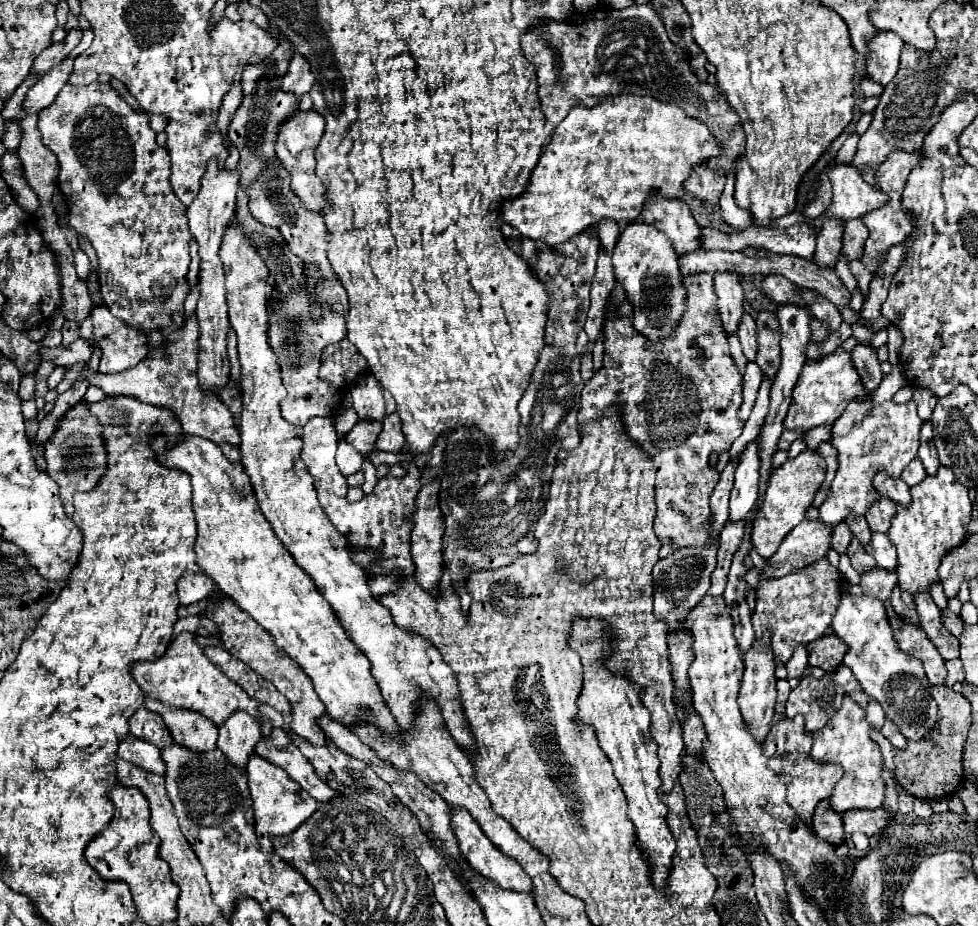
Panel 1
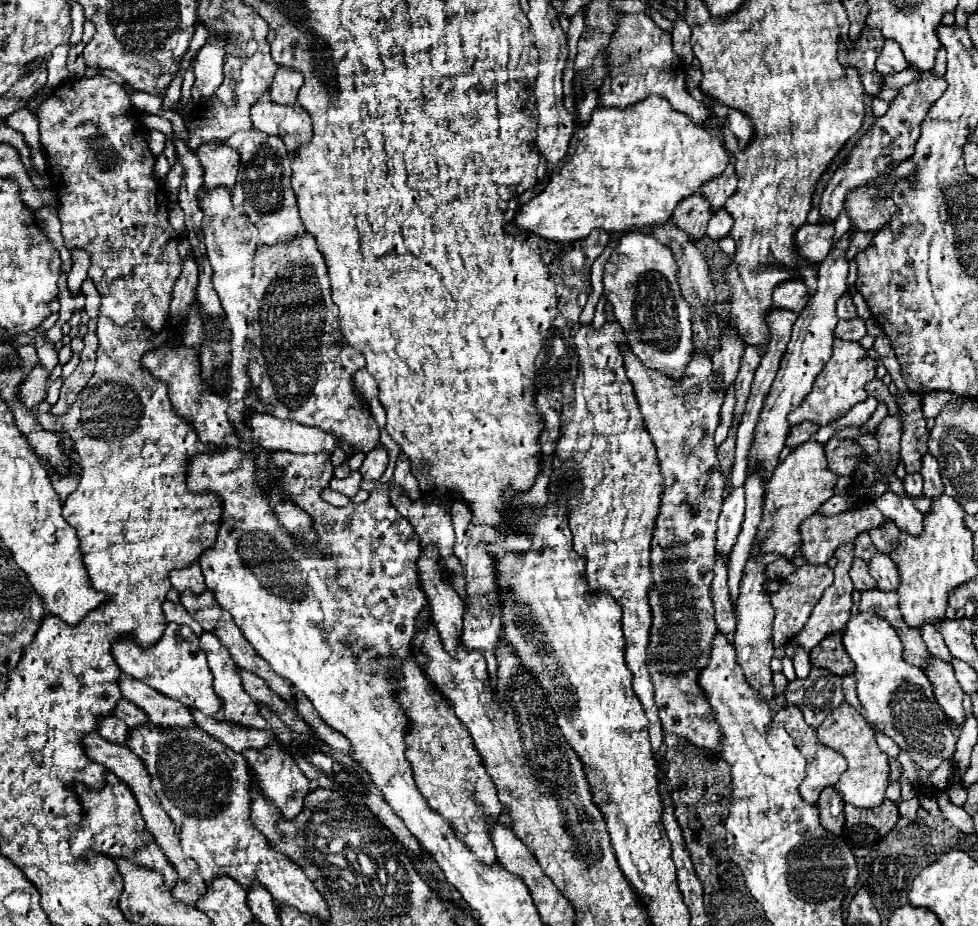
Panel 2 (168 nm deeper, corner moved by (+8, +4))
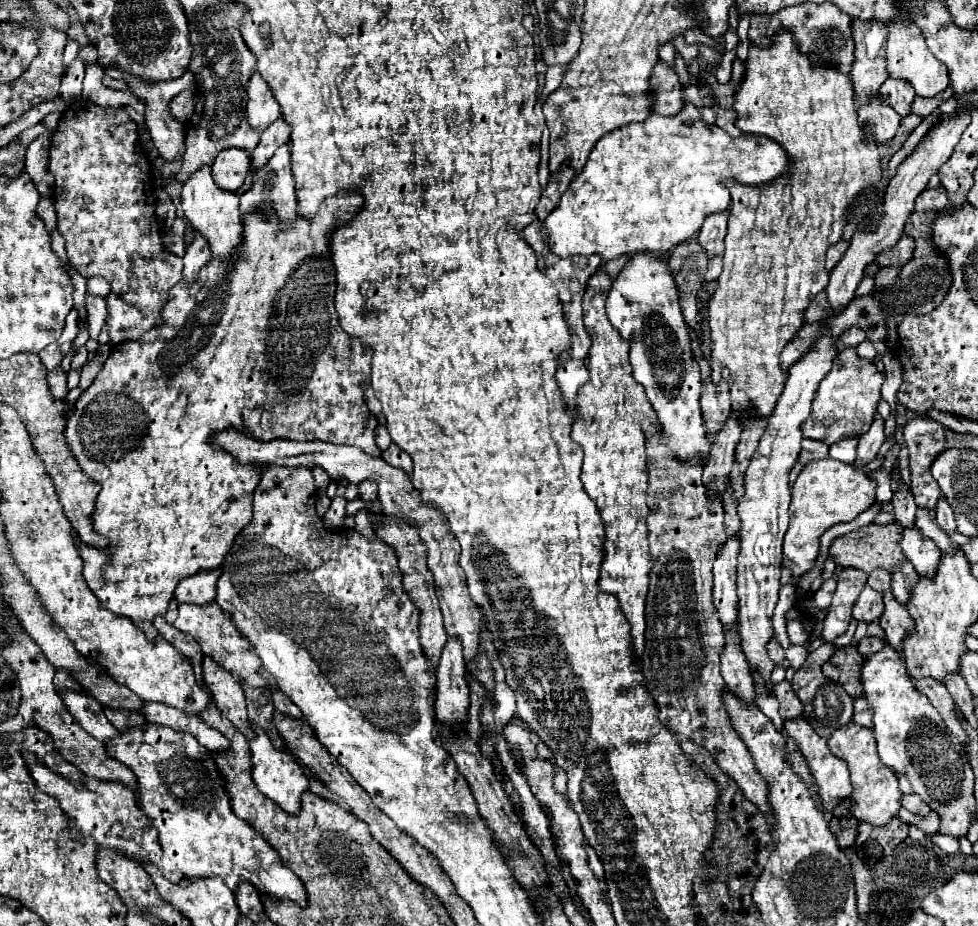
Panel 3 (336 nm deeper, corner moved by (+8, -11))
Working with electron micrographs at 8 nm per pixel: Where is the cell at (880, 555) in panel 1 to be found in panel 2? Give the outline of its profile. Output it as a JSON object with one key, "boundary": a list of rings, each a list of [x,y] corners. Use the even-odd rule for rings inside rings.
{"boundary":[[[876,550],[876,554],[868,562],[868,568],[870,568],[870,576],[878,582],[878,588],[882,590],[898,588],[898,568],[888,554]]]}

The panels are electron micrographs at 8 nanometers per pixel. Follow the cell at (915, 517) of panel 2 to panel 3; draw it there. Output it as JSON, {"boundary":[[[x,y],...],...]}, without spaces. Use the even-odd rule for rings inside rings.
{"boundary":[[[912,529],[912,531],[902,533],[900,547],[902,547],[904,555],[908,557],[908,561],[914,563],[914,569],[920,575],[924,575],[928,579],[934,579],[934,573],[938,569],[942,553],[934,545],[932,539],[926,539],[920,529]]]}

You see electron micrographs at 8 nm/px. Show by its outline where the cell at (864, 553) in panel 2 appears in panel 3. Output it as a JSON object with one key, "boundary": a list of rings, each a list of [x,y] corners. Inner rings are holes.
{"boundary":[[[872,571],[870,579],[868,579],[868,585],[874,591],[880,591],[880,593],[890,591],[890,573],[888,571]]]}

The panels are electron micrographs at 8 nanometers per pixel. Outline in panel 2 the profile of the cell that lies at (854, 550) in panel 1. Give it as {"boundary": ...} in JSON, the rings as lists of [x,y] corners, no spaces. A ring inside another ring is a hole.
{"boundary":[[[862,558],[852,560],[852,568],[850,568],[850,578],[854,582],[856,590],[866,590],[866,588],[874,588],[874,578],[868,574],[868,564]]]}

